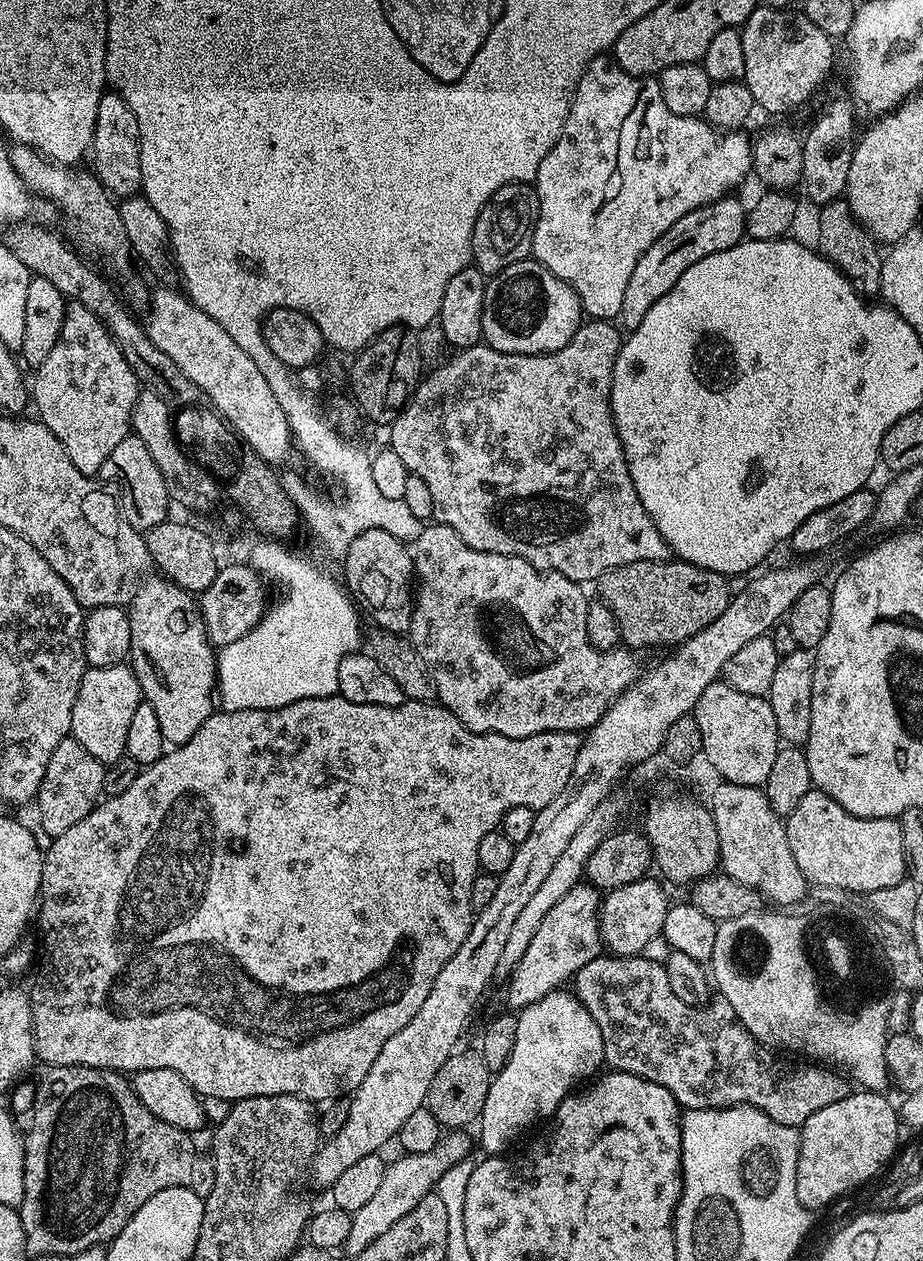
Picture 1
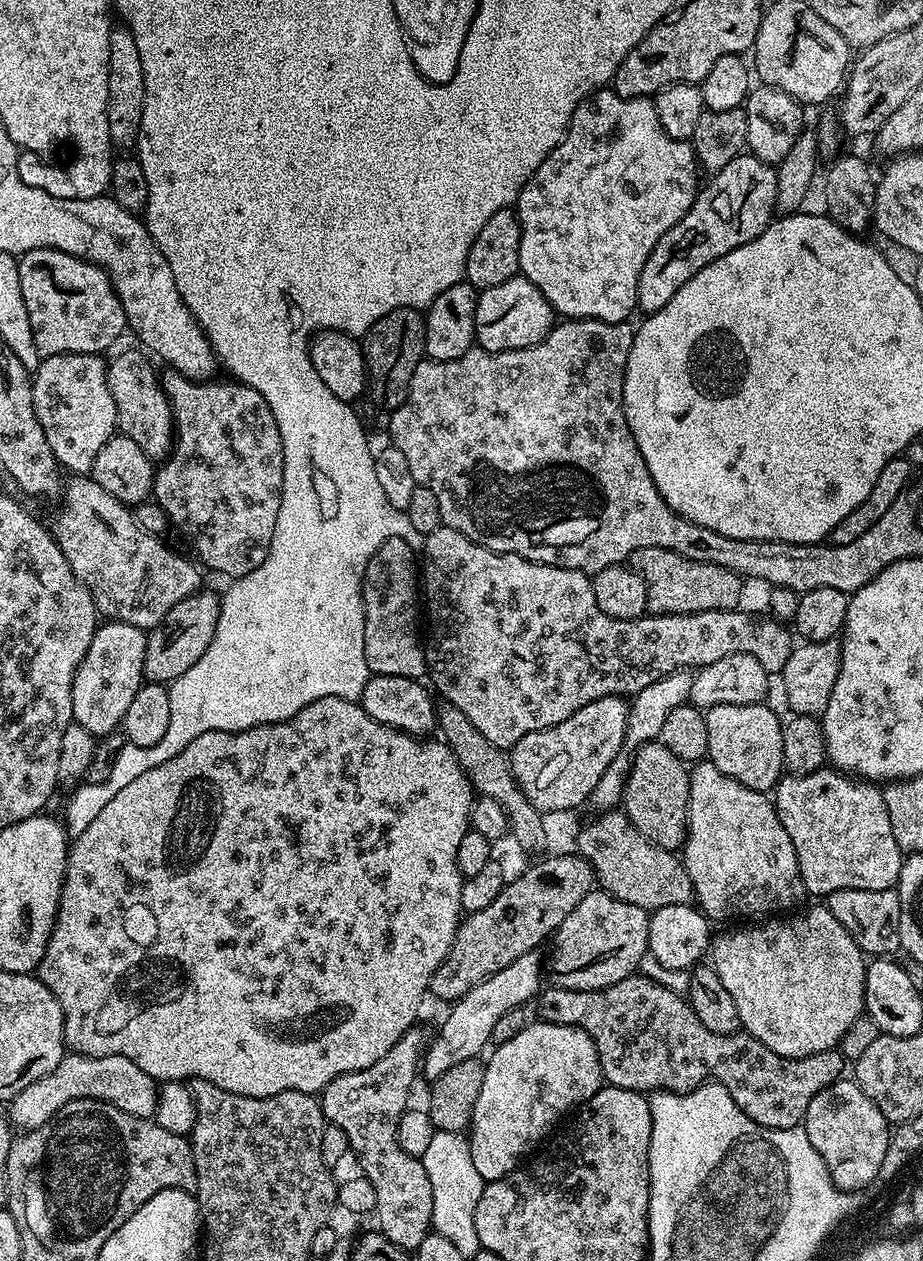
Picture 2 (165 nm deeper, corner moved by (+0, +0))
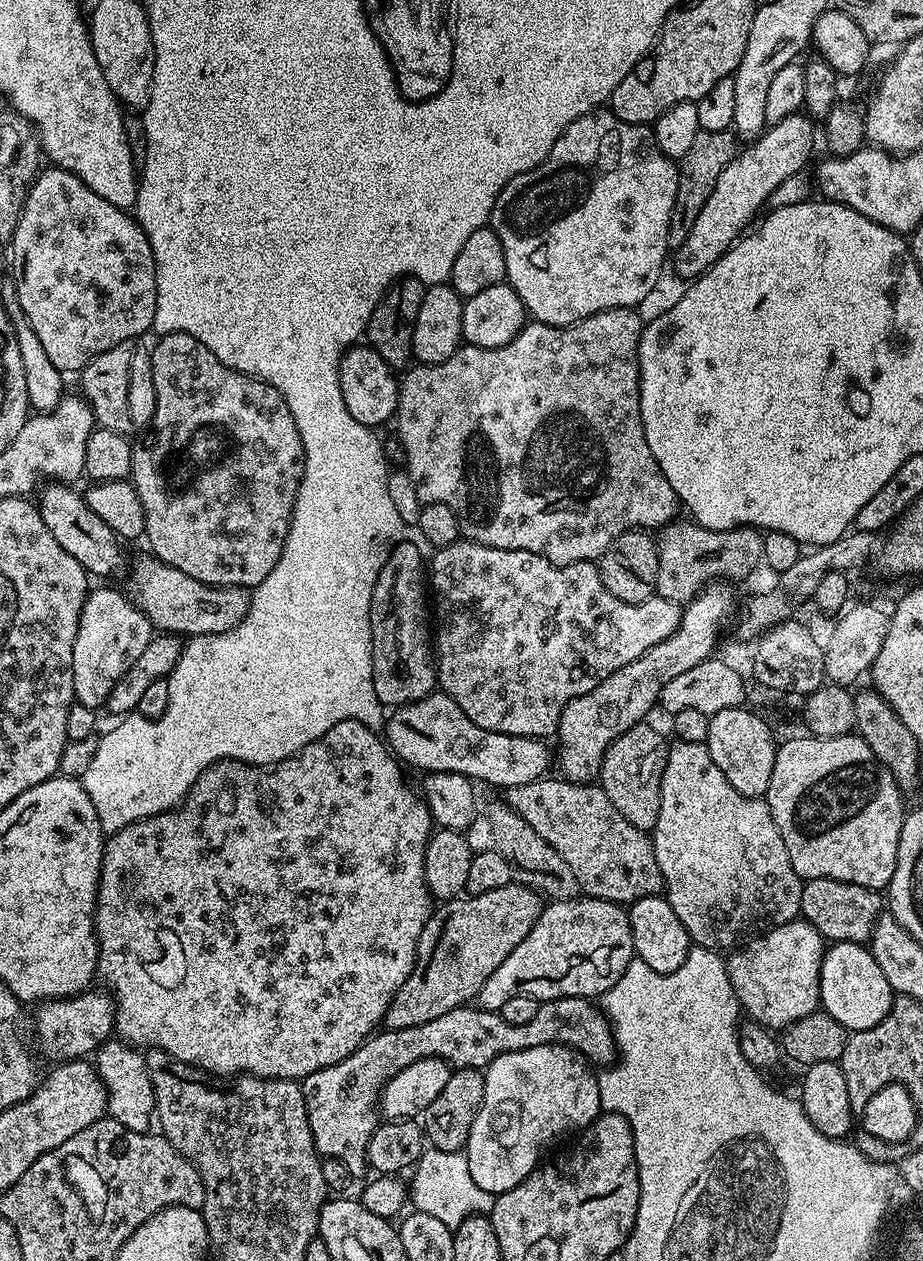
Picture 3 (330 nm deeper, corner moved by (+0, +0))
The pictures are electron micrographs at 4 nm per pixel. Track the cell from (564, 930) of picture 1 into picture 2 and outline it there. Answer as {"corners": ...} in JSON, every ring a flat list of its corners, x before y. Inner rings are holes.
{"corners":[[539,951,522,954,522,958,514,958,506,970,498,970,490,978,486,978,478,986,474,986,461,1000,455,1001,448,1012,448,1017,440,1024,440,1036,431,1037,430,1043,422,1053,422,1072,428,1075,429,1081,437,1080,450,1066,458,1066,458,1062,475,1060,481,1055,484,1047,489,1047,492,1031,502,1014,514,1010,518,1006,537,999,542,988,542,956]]}

